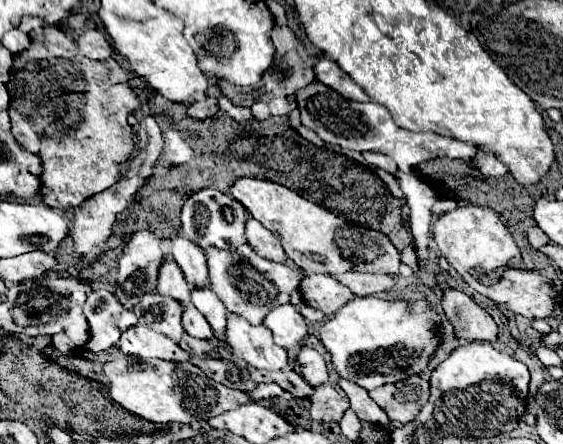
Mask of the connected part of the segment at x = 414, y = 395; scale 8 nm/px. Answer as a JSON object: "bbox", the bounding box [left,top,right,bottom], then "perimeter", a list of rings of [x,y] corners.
{"bbox":[369,376,429,424],"perimeter":[[[411,376],[403,382],[379,386],[369,396],[385,410],[393,424],[409,424],[429,400],[429,382]]]}

